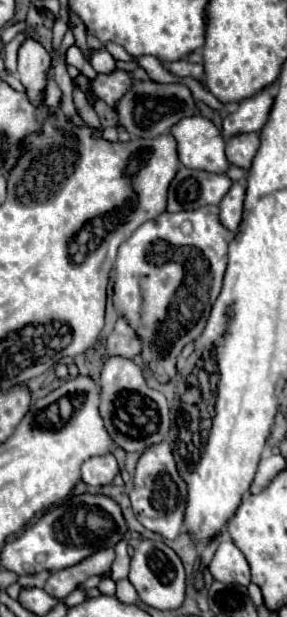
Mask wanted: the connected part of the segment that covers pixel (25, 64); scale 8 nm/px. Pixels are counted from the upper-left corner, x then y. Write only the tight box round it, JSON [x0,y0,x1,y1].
[17,37,51,105]

